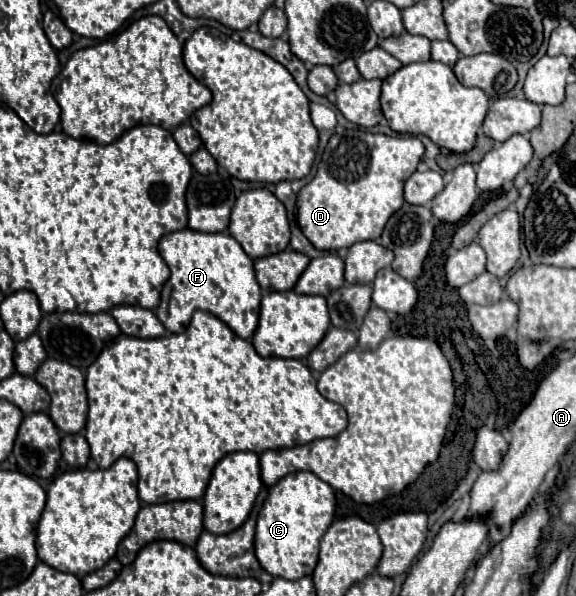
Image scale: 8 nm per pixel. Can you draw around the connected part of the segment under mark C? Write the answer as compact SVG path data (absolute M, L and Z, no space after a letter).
M296 471L270 487L256 521L256 557L260 565L282 579L310 575L318 561L318 543L334 519L334 489L310 471Z

